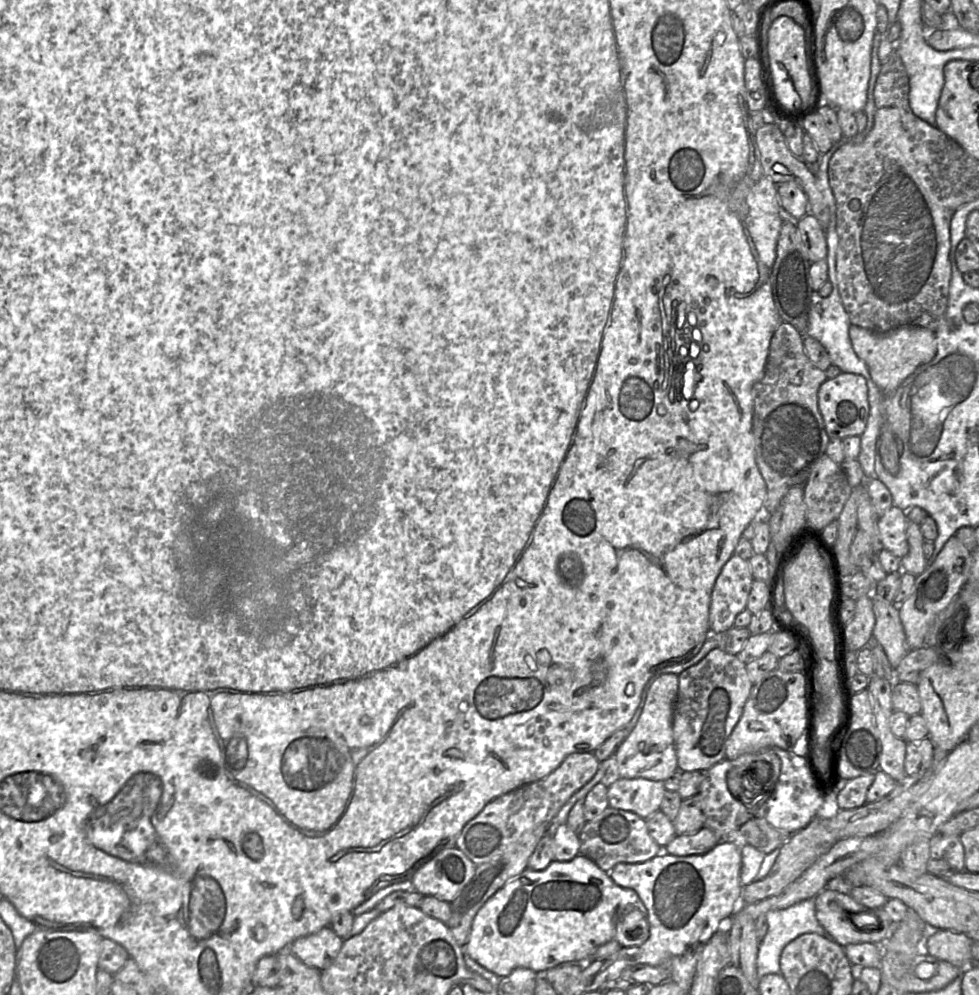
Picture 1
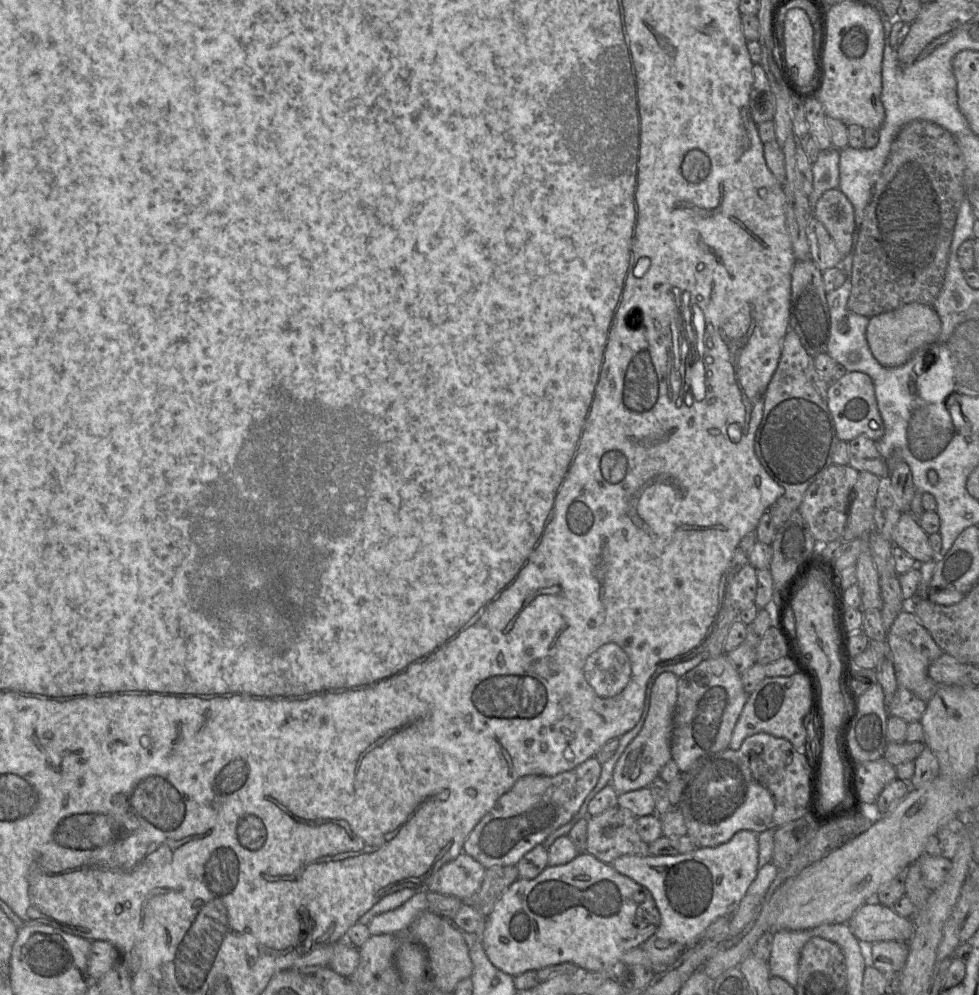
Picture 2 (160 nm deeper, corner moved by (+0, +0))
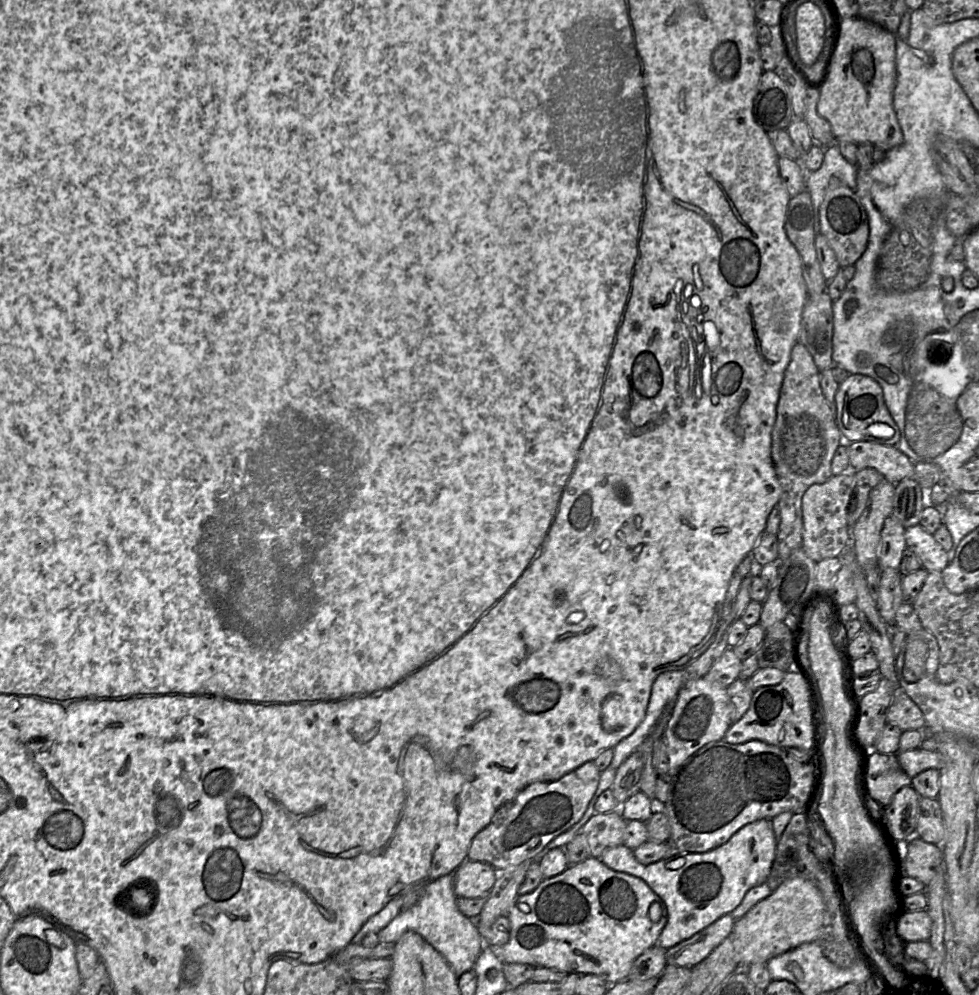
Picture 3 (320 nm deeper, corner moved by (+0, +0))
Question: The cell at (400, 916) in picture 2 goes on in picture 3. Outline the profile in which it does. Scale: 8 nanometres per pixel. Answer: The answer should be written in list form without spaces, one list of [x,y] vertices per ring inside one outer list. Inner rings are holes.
[[[454,873],[428,883],[417,904],[402,911],[377,933],[380,943],[396,943],[406,931],[414,931],[445,957],[457,977],[468,972],[473,969],[479,954],[488,944],[485,944],[478,931],[477,919],[470,919],[460,912],[457,898],[454,892]]]

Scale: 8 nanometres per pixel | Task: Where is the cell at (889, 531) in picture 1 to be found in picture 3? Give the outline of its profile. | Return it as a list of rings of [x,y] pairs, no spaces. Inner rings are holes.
[[[920,524],[905,529],[906,546],[929,572],[942,572],[949,564],[947,551]]]

